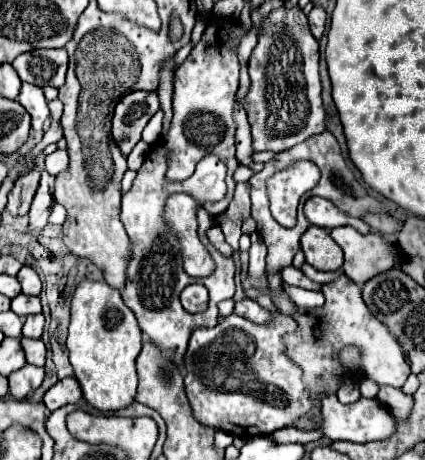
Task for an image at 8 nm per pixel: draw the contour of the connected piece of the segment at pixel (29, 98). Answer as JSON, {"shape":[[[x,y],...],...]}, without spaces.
{"shape":[[[23,83],[17,101],[29,111],[29,115],[33,119],[33,129],[41,131],[43,129],[43,123],[49,117],[49,107],[47,107],[47,99],[43,95],[43,89],[37,87],[37,85]]]}

